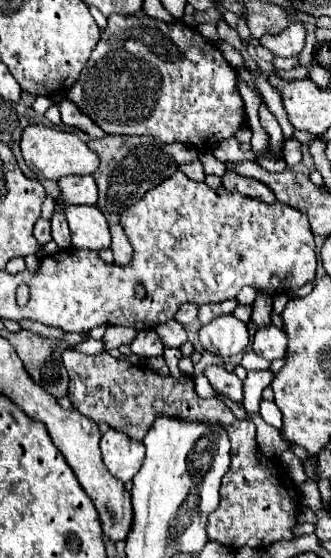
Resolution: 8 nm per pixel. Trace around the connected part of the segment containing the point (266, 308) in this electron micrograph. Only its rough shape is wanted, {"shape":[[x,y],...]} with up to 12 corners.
{"shape":[[257,294],[253,322],[257,328],[271,324],[271,296]]}

